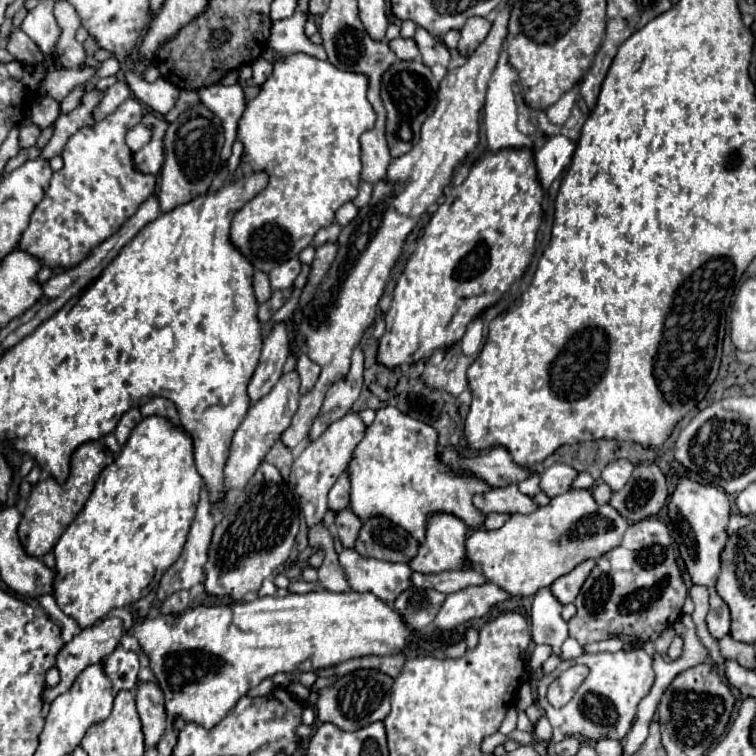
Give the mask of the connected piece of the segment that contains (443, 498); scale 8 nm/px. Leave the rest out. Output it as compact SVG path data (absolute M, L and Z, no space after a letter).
M385 406L375 412L373 424L365 428L361 442L353 450L347 476L351 482L351 510L361 520L373 516L389 518L409 530L419 542L425 540L427 518L437 512L453 514L473 530L485 522L485 514L481 514L471 500L475 494L489 492L491 486L477 482L477 478L465 478L465 474L449 474L449 470L437 462L437 430L401 414L395 406Z

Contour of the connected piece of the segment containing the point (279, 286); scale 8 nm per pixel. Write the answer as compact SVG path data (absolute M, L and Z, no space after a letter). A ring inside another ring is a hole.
M291 258L279 266L275 266L271 272L269 272L269 282L271 282L271 288L273 290L283 290L283 288L289 288L293 286L297 274L301 272L301 262L297 258Z

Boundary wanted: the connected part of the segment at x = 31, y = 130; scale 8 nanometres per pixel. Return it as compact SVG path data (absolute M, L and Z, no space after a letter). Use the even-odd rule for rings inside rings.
M37 124L23 126L23 128L21 128L21 134L19 134L19 144L21 144L21 148L35 146L35 142L37 142L39 134L41 134L41 128L39 128Z

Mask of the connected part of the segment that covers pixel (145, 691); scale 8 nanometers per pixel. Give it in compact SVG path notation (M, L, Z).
M145 682L145 684L137 686L135 698L137 698L137 712L139 712L141 724L143 724L145 746L153 748L153 746L157 746L157 742L167 726L163 694L153 682Z

